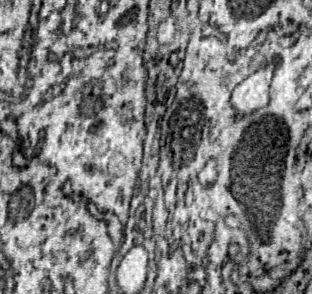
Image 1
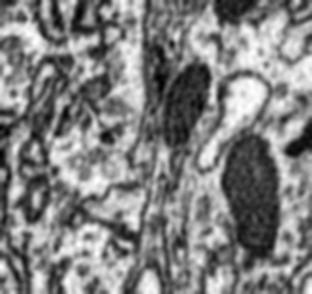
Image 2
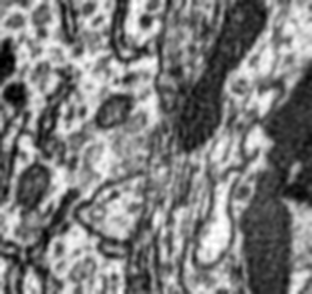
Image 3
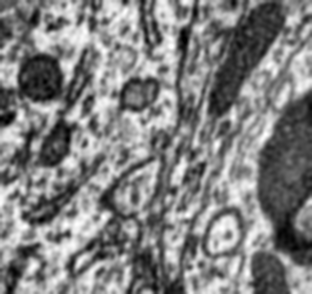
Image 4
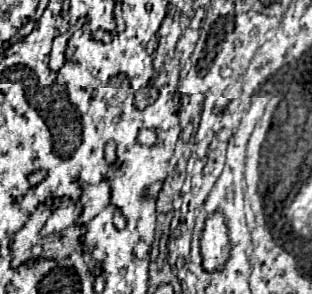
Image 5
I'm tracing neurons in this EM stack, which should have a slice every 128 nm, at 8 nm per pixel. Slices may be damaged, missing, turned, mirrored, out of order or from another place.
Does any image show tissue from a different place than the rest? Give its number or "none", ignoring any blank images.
none

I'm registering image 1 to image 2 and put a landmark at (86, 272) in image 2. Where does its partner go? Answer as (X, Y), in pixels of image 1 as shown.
(78, 261)

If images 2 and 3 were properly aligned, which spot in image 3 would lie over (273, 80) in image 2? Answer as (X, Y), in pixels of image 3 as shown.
(283, 78)

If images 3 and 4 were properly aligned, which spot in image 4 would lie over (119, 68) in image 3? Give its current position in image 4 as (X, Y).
(139, 52)

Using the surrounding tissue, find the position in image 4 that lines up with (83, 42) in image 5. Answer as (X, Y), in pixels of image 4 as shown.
(117, 41)

